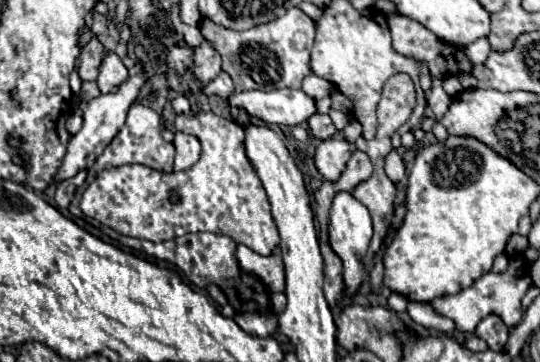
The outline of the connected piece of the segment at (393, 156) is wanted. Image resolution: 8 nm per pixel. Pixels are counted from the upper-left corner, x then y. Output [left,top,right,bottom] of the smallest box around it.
[385,150,406,184]

